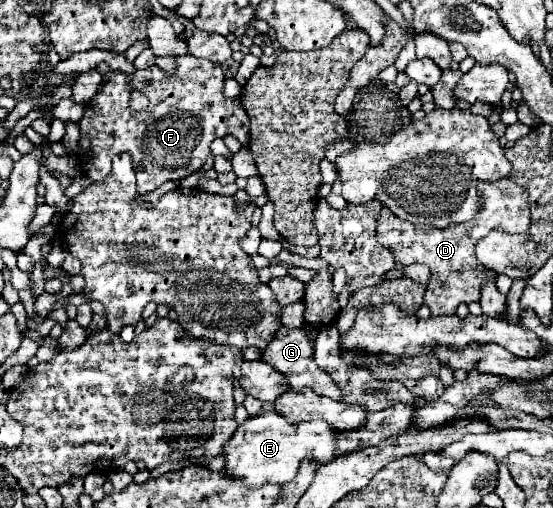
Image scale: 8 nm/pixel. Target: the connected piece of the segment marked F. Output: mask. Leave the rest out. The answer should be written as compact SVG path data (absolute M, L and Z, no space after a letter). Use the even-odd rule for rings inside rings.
M193 55L177 57L177 69L171 75L157 65L137 69L131 77L121 71L111 71L109 81L99 85L79 121L81 139L77 155L83 173L93 183L103 181L109 175L111 159L119 153L129 153L143 195L151 193L165 181L179 181L201 171L215 137L233 133L243 145L247 145L249 117L239 99L229 101L223 97L223 83L225 75L219 63ZM131 89L139 89L149 97L149 107L145 111L135 113L129 109Z

